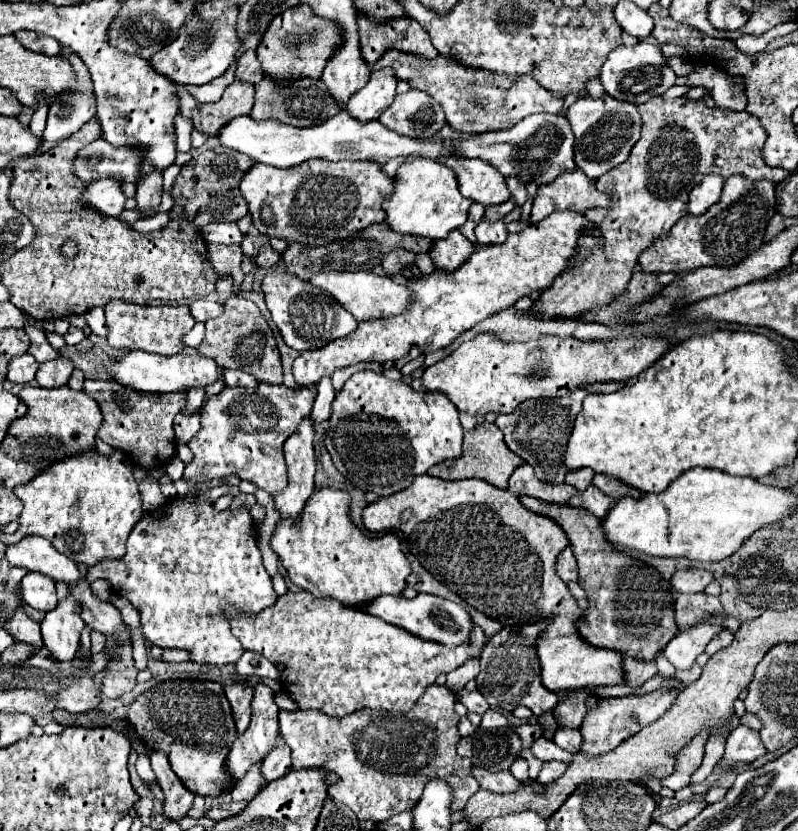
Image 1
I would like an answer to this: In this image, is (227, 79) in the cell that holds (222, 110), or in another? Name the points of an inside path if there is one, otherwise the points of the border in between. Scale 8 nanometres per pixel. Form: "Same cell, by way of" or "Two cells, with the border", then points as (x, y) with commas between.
Two cells, with the border (186, 86), (187, 91), (198, 104), (213, 104), (221, 100), (225, 89), (236, 80)

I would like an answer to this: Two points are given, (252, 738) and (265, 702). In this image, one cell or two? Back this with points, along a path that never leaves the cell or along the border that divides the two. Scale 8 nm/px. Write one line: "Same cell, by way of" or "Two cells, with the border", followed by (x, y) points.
Same cell, by way of (260, 721)

